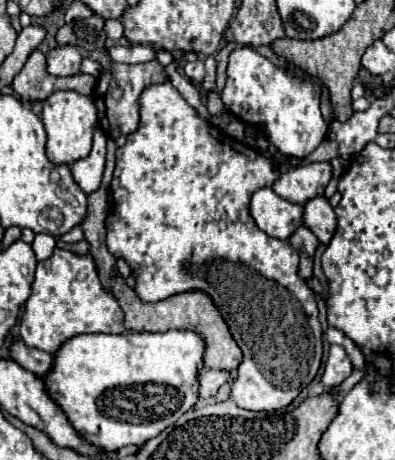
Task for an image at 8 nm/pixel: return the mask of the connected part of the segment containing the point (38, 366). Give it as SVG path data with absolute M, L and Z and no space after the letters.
M14 340L10 346L10 356L26 370L34 372L36 376L46 374L52 368L52 354L36 348L24 346L22 340Z

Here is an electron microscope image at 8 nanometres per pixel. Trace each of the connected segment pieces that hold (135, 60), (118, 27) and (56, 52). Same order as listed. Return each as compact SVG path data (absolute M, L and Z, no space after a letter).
M118 44L108 50L112 62L124 62L124 64L142 64L156 60L156 50L148 44Z
M106 20L106 22L104 22L104 32L106 32L108 38L120 40L120 38L122 38L122 32L124 32L122 22L120 22L120 20Z
M58 46L46 54L48 74L52 76L74 76L80 72L82 56L74 46Z

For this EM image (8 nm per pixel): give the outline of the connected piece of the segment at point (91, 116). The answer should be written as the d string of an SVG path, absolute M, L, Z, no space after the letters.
M74 90L52 92L42 102L42 122L46 126L48 142L46 154L54 164L74 164L80 158L86 158L92 148L92 132L98 120L96 104L90 96L82 96Z

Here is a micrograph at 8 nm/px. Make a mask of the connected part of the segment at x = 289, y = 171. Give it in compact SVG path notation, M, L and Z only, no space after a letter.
M312 162L298 168L286 168L274 182L274 192L294 204L306 204L308 200L324 194L332 178L330 162Z

